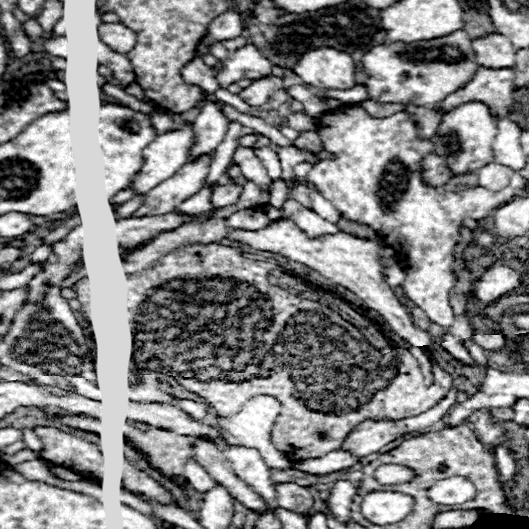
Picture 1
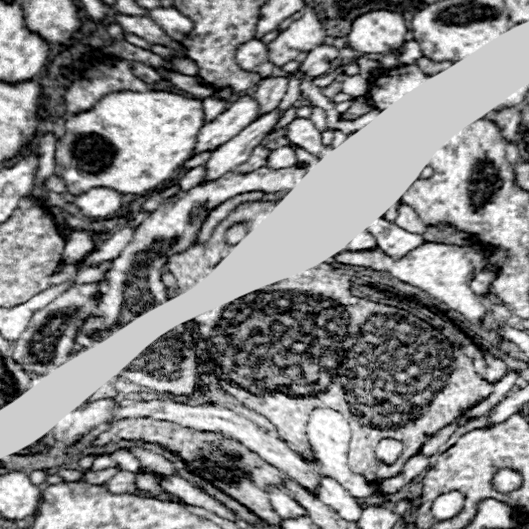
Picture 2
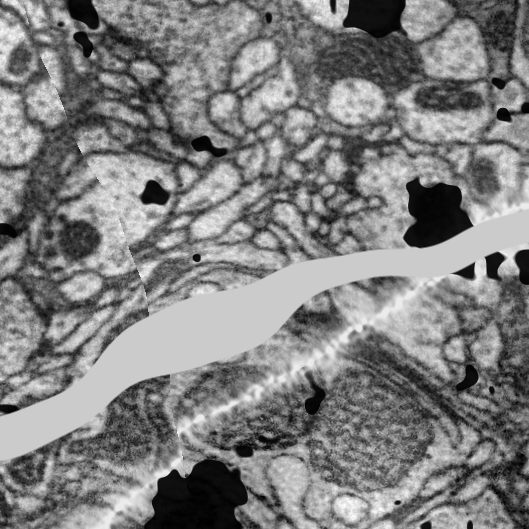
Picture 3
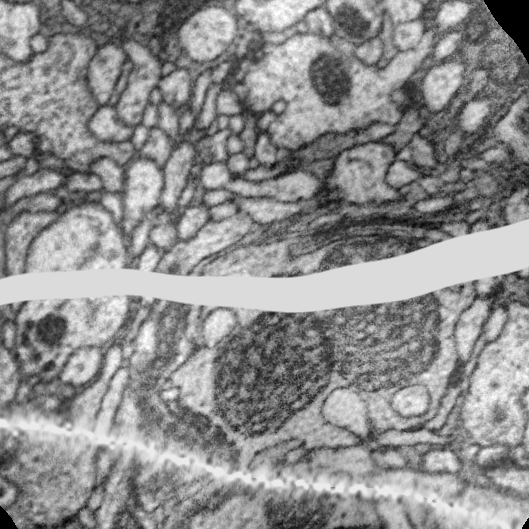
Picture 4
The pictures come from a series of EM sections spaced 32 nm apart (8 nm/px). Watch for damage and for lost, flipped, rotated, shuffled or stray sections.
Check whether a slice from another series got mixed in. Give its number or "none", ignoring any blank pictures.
none

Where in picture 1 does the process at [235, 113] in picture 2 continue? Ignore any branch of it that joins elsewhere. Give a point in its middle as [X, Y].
[169, 152]

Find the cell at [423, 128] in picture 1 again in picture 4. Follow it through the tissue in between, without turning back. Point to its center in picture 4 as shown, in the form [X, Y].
[320, 21]

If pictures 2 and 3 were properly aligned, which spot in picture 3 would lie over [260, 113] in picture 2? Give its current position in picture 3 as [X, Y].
[239, 187]

